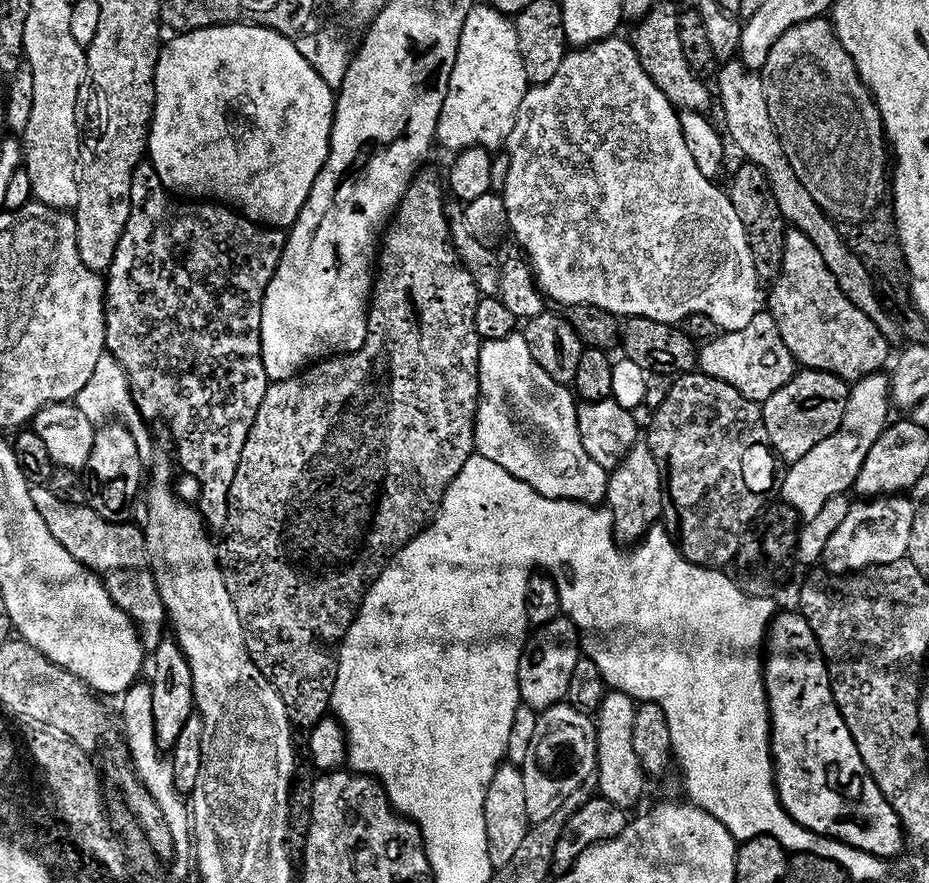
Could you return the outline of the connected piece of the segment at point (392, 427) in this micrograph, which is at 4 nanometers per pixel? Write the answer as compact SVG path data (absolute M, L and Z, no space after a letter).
M421 170L417 172L412 184L406 190L406 194L402 198L399 208L396 210L395 216L392 217L391 227L387 229L386 235L382 240L382 247L378 252L378 275L374 280L374 299L370 304L368 314L368 340L362 346L362 350L353 352L351 356L341 356L331 360L323 361L319 364L312 365L311 368L300 373L299 376L292 380L283 380L281 384L272 384L269 387L266 398L262 402L262 406L258 410L258 418L254 422L254 426L250 430L250 434L246 438L246 446L242 450L241 464L238 466L237 477L234 478L233 488L229 494L229 520L226 529L226 537L224 540L224 548L219 549L220 568L224 572L226 578L226 590L230 590L230 598L234 602L234 606L238 610L238 618L244 627L244 641L248 647L248 652L252 656L253 662L258 666L258 670L262 670L262 674L274 686L274 690L278 690L278 694L282 698L282 702L288 711L288 717L292 720L293 725L297 729L305 728L311 730L317 724L326 719L332 707L332 695L334 694L334 686L336 685L336 672L340 668L338 659L340 654L340 645L344 643L344 639L348 636L350 626L356 620L356 613L364 604L364 599L369 590L374 586L374 582L384 573L386 566L390 561L398 555L399 552L407 546L411 540L417 540L419 536L432 526L432 521L436 515L440 513L440 507L444 501L444 495L449 486L454 482L454 478L462 470L462 466L466 466L468 459L476 452L476 411L480 409L480 346L481 338L476 332L474 313L478 310L478 302L482 298L479 290L476 289L474 278L470 276L463 265L460 263L459 254L452 241L451 226L448 224L448 216L446 210L446 184L436 172L428 172L429 170Z

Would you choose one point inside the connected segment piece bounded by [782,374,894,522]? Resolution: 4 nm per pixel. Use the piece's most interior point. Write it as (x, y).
(833, 466)

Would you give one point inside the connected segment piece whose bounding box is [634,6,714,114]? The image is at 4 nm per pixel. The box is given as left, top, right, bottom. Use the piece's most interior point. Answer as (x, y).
(659, 49)

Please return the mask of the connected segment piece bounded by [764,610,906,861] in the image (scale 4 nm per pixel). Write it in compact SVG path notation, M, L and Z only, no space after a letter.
M781 611L768 630L764 685L768 691L768 710L772 713L772 762L776 766L776 792L790 818L814 834L831 836L866 854L891 861L892 856L906 848L904 826L866 770L862 754L858 754L858 746L834 702L832 679L828 676L828 663L824 660L820 643L799 611Z

